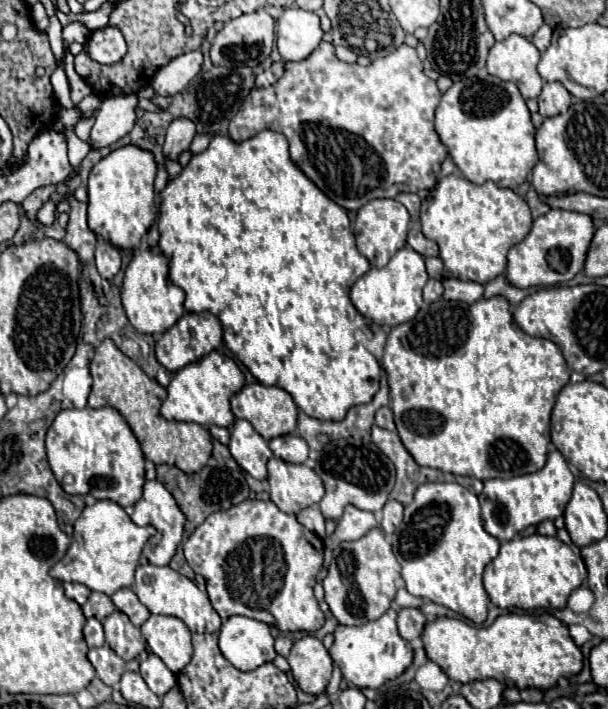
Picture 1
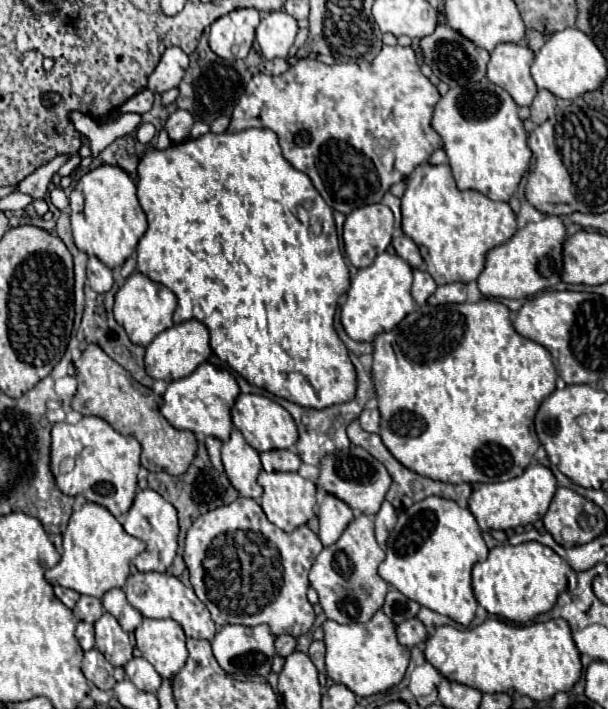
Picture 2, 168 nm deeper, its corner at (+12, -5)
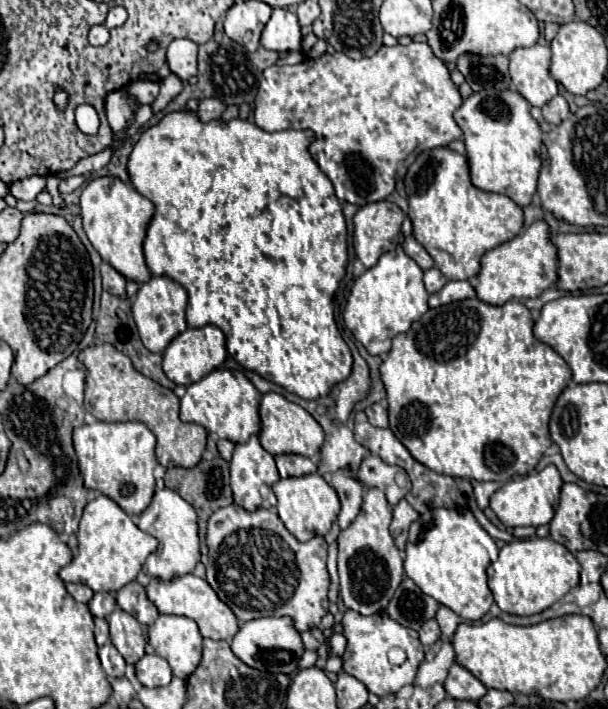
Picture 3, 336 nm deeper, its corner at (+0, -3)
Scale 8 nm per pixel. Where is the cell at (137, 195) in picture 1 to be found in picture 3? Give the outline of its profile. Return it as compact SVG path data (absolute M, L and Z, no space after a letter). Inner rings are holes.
M97 177L81 193L83 229L91 245L99 251L103 261L111 263L123 277L137 283L143 283L151 277L143 257L143 241L153 215L155 205L147 197L139 195L135 187L123 183L117 177Z

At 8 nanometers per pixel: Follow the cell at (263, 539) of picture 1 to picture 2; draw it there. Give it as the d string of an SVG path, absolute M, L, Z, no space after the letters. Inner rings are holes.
M239 497L233 503L207 511L193 521L185 539L185 563L191 573L195 595L207 605L211 619L217 625L239 623L253 627L259 623L267 623L275 635L291 633L293 637L299 637L307 633L315 621L313 605L307 599L307 573L321 549L323 545L319 537L307 525L301 525L293 533L283 533L267 521L257 501Z

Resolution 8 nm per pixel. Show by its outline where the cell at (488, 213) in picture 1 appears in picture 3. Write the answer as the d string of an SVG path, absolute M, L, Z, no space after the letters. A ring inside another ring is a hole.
M439 147L417 155L405 175L405 191L409 201L409 219L413 223L413 235L427 247L427 253L433 257L435 267L447 279L473 279L481 269L481 257L495 249L497 245L513 239L523 229L523 209L509 199L507 195L487 193L469 181L469 163L463 155Z

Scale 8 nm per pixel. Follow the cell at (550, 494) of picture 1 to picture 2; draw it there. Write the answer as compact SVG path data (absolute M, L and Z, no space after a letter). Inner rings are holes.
M529 465L523 471L523 475L515 479L509 479L505 483L483 483L479 489L475 489L469 501L469 511L473 513L473 517L477 519L483 531L517 529L539 521L547 513L555 489L557 489L557 481L547 467Z

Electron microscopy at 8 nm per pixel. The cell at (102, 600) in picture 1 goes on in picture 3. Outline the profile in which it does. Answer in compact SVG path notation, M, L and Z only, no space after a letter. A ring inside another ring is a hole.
M95 593L88 603L88 608L93 617L107 617L117 609L117 603L111 593Z

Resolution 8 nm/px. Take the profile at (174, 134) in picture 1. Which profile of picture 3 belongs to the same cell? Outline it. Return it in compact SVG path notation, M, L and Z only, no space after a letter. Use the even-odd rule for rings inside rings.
M201 99L197 107L197 117L203 123L209 123L213 119L219 119L223 111L225 111L225 105L219 99Z

